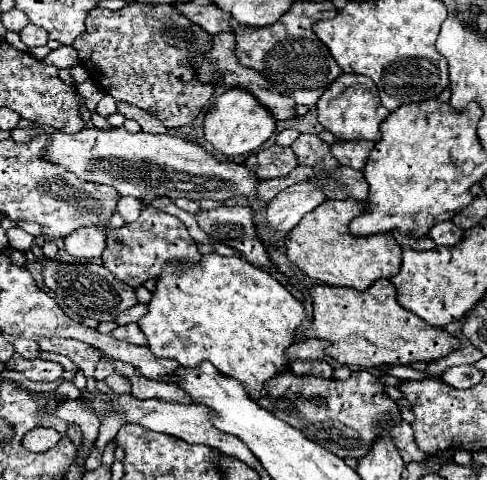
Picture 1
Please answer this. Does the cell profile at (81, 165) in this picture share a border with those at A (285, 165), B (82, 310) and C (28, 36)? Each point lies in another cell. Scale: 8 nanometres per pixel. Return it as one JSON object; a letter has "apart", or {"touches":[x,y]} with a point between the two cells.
{"A":{"touches":[250,171]},"B":"apart","C":"apart"}

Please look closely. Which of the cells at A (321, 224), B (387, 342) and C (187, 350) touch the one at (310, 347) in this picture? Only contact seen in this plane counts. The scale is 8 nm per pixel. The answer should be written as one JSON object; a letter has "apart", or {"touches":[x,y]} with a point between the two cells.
{"A":"apart","B":{"touches":[323,340]},"C":{"touches":[286,351]}}

